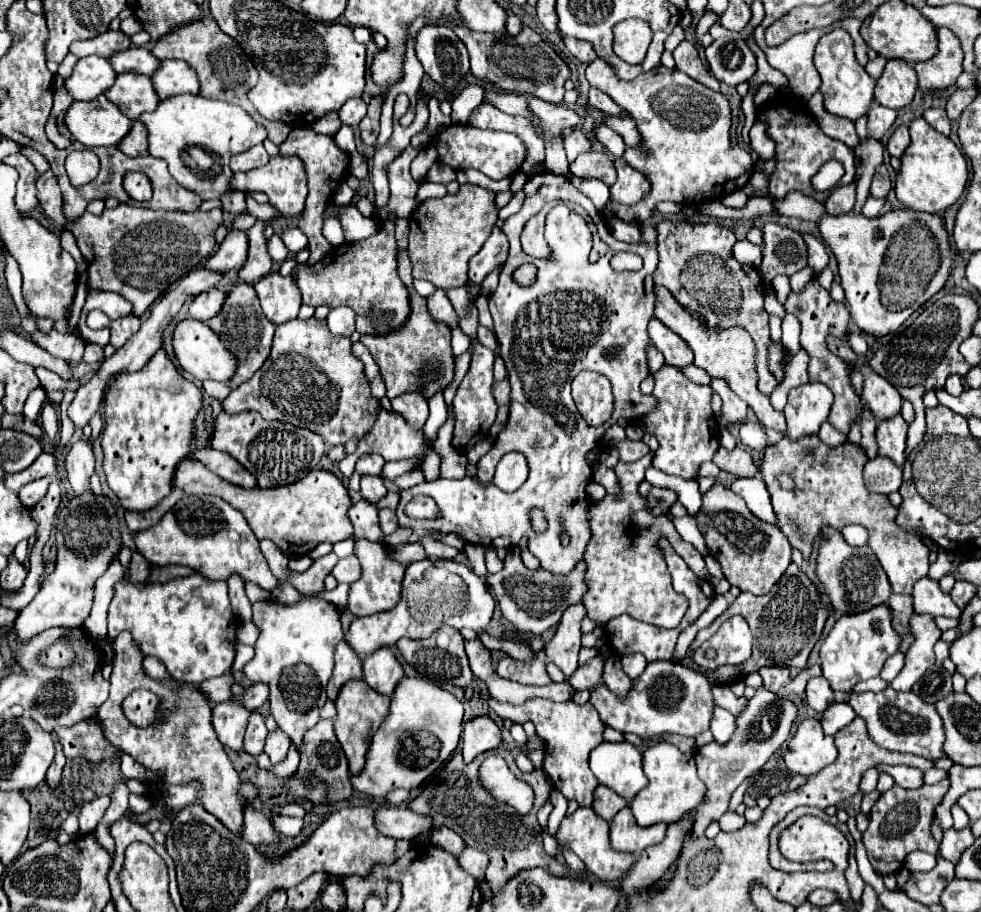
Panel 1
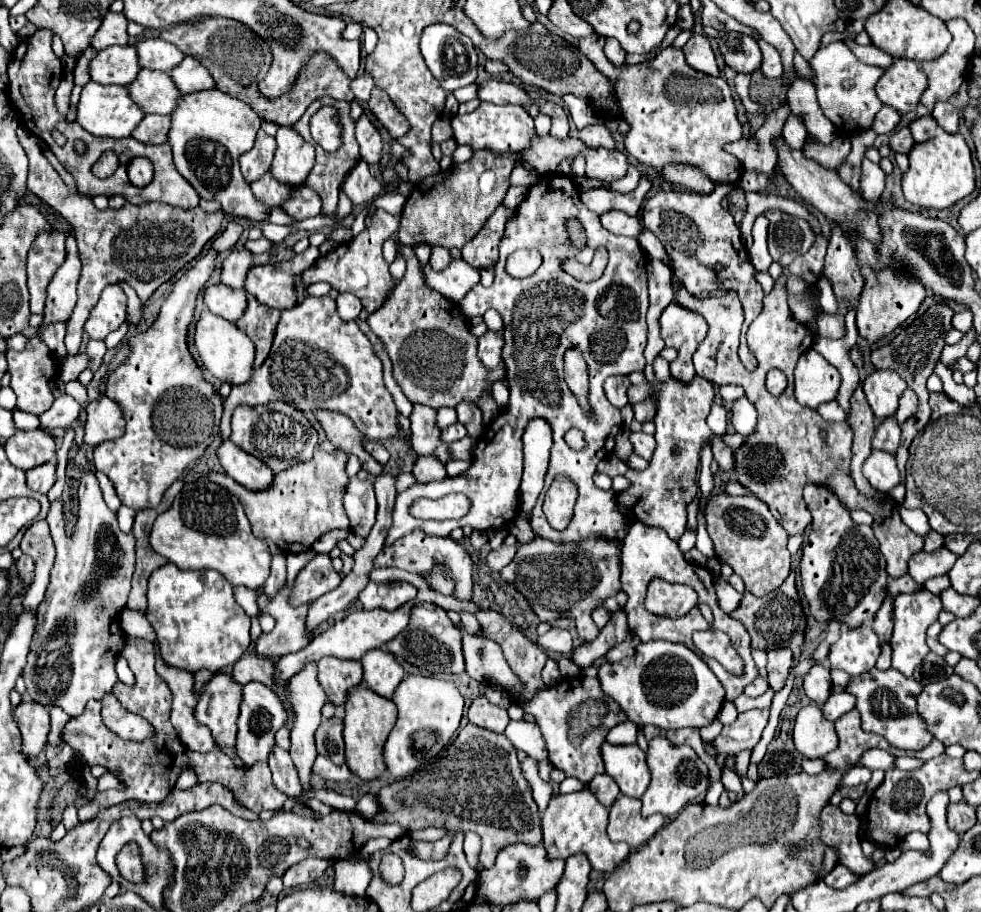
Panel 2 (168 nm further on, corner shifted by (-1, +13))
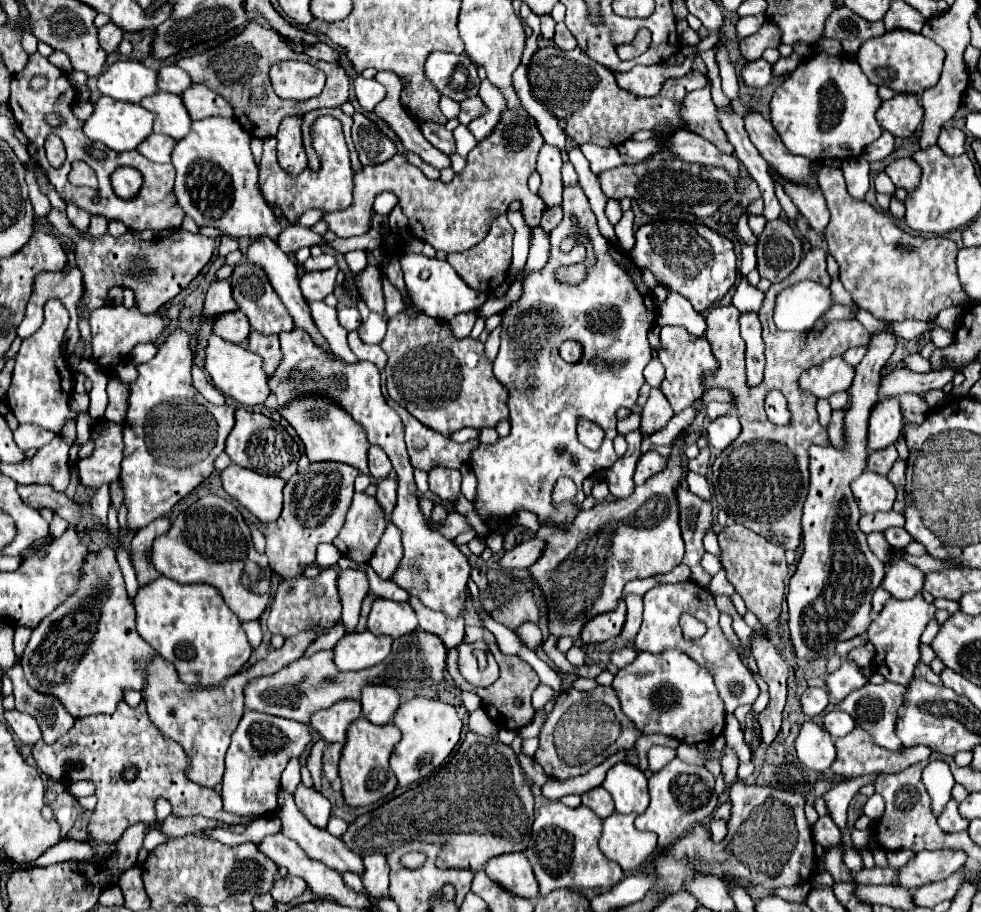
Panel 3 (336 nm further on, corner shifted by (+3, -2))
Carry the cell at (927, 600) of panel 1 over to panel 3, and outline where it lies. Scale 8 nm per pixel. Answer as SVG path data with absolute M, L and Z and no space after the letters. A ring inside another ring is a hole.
M877 588L875 594L873 594L873 616L877 616L881 612L881 608L885 606L885 602L889 600L889 592L885 592L883 588Z

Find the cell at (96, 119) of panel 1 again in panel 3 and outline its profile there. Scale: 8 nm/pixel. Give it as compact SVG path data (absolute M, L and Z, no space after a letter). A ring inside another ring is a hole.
M101 96L93 106L95 106L93 114L83 124L83 134L93 142L101 142L115 152L127 152L127 150L137 148L151 134L153 114L147 112L145 108L141 108L139 104L119 102L119 100Z

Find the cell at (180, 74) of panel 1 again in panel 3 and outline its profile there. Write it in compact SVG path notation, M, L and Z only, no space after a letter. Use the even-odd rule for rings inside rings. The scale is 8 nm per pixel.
M193 82L189 88L185 88L181 98L191 120L201 120L207 116L227 116L227 118L233 116L231 106L225 100L221 100L217 92L205 88L203 84Z

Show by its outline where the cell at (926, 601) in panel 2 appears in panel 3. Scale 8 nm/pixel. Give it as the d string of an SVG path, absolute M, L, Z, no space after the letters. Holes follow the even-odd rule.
M917 594L911 600L895 600L891 598L881 614L875 618L875 622L869 626L869 638L873 640L877 654L875 654L875 670L883 674L885 680L909 686L913 680L913 670L919 662L919 638L929 624L929 620L935 618L935 606L927 604L921 594Z

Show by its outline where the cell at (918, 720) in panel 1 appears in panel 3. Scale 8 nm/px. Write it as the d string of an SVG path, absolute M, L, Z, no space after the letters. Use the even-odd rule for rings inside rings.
M867 682L863 688L851 692L841 704L839 704L839 710L847 712L849 716L853 716L855 724L865 728L865 732L869 732L873 736L873 742L885 750L891 750L891 752L901 752L903 744L901 740L895 736L895 722L897 722L897 710L899 706L903 704L905 700L905 692L907 688L901 686L901 684L893 684L893 682L885 682L885 684L871 684Z

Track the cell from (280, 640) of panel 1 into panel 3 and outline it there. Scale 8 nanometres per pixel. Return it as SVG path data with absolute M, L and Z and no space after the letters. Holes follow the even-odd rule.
M301 782L295 790L295 804L309 818L311 824L319 828L327 826L327 820L331 816L331 802L321 792L305 788L305 784Z

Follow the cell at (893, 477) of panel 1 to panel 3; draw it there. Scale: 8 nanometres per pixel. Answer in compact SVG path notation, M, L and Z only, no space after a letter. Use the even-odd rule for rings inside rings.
M865 470L853 484L853 496L863 512L879 512L891 510L895 502L895 488L887 476L877 476Z

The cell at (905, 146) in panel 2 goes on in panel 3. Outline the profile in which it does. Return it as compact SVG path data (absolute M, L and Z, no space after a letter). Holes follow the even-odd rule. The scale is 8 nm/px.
M897 158L893 160L885 172L889 174L889 178L893 180L893 184L897 188L905 188L907 192L913 192L919 184L919 178L921 178L921 168L915 160L911 158Z

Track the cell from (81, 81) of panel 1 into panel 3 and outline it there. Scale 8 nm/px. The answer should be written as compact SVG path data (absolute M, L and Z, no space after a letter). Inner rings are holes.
M135 60L115 62L99 76L97 88L115 100L139 102L157 90L157 72Z

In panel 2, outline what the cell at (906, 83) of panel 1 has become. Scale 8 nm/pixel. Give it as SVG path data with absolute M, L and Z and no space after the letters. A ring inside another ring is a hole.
M893 61L885 75L877 83L877 97L883 105L897 109L905 115L919 105L923 91L927 89L927 77L915 61Z

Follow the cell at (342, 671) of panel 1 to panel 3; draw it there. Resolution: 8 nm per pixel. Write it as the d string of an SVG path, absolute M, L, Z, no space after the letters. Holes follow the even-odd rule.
M339 700L337 704L323 708L311 716L311 726L327 742L345 742L345 732L349 724L361 716L359 700Z

